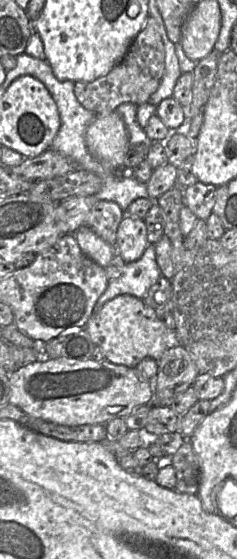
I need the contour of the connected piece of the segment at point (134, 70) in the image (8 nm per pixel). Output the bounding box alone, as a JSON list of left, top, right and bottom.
[74,16,165,116]

